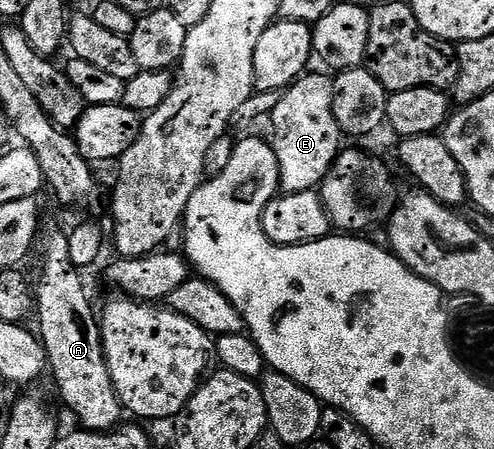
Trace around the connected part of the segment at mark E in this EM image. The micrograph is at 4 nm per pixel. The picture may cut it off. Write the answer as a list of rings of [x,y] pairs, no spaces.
[[[304,74],[283,92],[281,102],[271,112],[269,125],[275,137],[270,137],[269,143],[277,154],[277,166],[279,167],[279,187],[284,193],[289,192],[310,192],[318,189],[323,179],[329,174],[333,162],[338,158],[341,151],[339,139],[339,123],[333,114],[333,90],[331,89],[332,77],[311,76]]]

